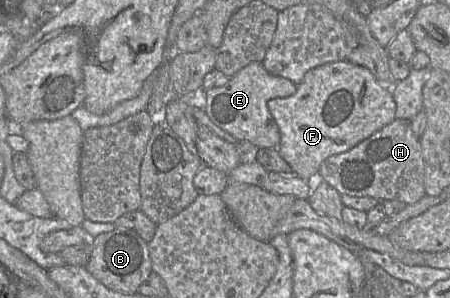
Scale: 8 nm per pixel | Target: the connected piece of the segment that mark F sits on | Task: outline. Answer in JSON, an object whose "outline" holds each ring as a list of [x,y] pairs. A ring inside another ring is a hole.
{"outline":[[[347,60],[309,70],[294,95],[270,99],[267,107],[280,131],[279,154],[290,165],[293,173],[307,182],[319,173],[325,159],[352,149],[396,119],[396,104],[391,88],[380,83],[368,69]]]}

